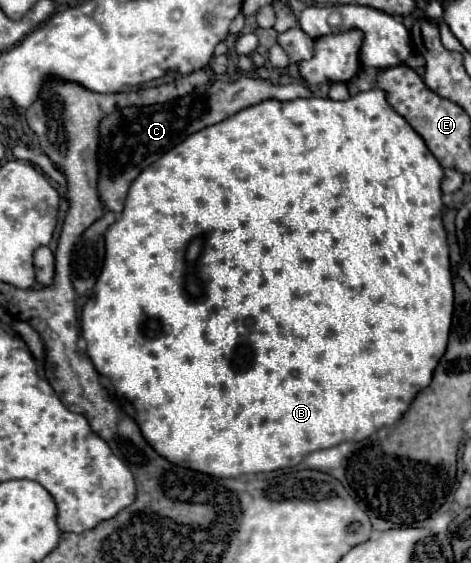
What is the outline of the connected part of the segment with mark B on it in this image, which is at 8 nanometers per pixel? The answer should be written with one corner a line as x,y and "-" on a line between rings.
380,88
358,92
356,96
334,102
330,98
296,98
290,102
280,100
264,100
260,104
254,104
250,108
244,108
242,112
204,128
202,132
194,132
194,136
188,136
182,144
174,146
166,156
150,164
130,186
130,192
126,196
126,216
120,216
108,230
106,230
106,260
102,274
96,280
96,286
92,290
92,296
88,298
86,306
82,308
82,336
86,340
86,354
90,356
94,368
104,376
110,386
114,388
116,396
126,404
136,404
136,408
124,408
134,420
138,420
138,426
142,430
142,436
146,442
168,462
190,468
196,472
204,472
216,478
236,478
240,474
256,474
256,472
272,472
278,468
290,468
298,466
302,458
308,452
332,448
342,442
358,442
366,440
370,434
384,426
392,426
400,420
404,410
408,410
410,402
418,394
420,386
426,388
432,380
432,372
438,364
438,360
444,356
446,344
448,344
448,332
452,324
452,274
450,274
450,260
448,260
448,244
446,244
446,232
442,226
442,168
438,160
432,156
432,152
426,148
424,140
412,130
412,126
392,110
392,106
386,100
386,92

